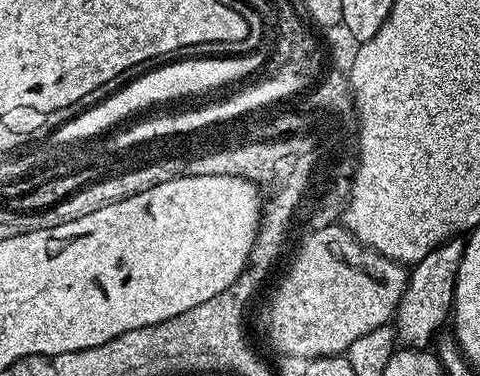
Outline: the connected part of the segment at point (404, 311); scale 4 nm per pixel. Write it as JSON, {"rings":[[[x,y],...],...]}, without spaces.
{"rings":[[[459,238],[447,240],[441,246],[429,250],[429,254],[425,254],[425,258],[421,258],[410,269],[405,294],[393,317],[393,329],[399,335],[400,345],[426,349],[430,345],[427,343],[431,339],[432,343],[444,331],[443,323],[452,319],[463,245],[464,241]]]}

